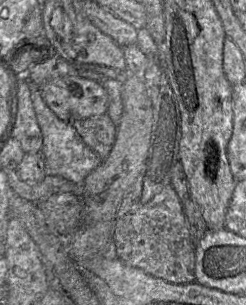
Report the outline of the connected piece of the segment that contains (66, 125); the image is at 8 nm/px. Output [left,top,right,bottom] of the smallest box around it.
[31,86,101,184]

